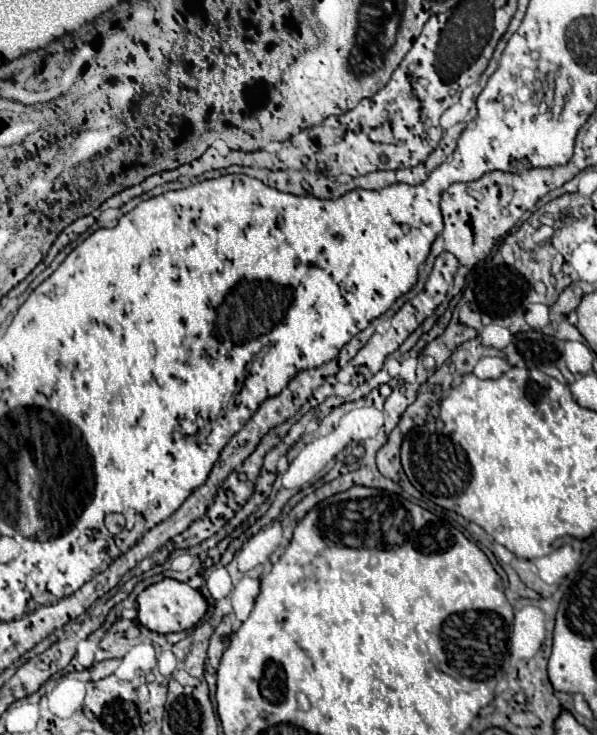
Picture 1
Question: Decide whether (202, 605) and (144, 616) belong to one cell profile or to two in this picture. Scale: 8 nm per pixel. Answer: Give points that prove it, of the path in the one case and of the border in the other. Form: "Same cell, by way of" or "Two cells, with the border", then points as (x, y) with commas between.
Same cell, by way of (171, 594), (144, 611)

